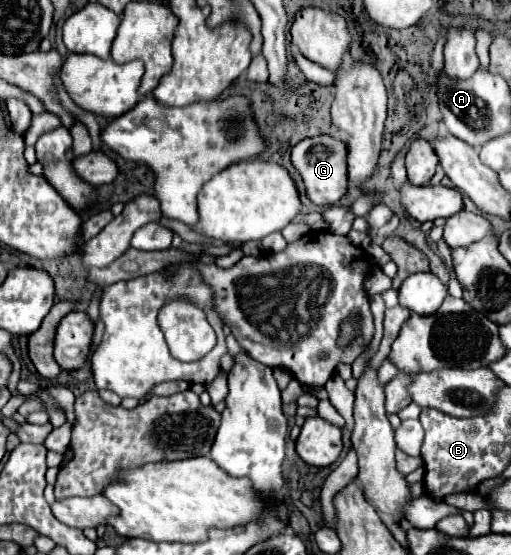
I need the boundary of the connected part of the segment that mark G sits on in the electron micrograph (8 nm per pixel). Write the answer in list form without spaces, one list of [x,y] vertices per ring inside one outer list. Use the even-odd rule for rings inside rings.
[[[318,135],[304,139],[292,147],[292,165],[300,173],[306,185],[306,197],[318,207],[330,207],[338,203],[348,189],[348,171],[346,171],[346,145],[330,135]]]

